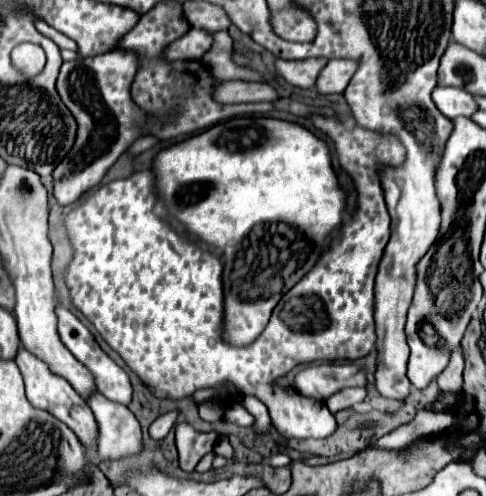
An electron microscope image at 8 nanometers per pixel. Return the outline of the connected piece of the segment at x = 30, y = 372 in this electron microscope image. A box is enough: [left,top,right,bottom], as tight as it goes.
[16,346,98,458]

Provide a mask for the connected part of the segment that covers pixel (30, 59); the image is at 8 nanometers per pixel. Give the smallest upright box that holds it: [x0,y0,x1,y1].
[10,44,46,80]

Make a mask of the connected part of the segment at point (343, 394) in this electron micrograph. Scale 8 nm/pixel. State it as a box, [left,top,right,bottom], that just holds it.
[326,388,366,414]

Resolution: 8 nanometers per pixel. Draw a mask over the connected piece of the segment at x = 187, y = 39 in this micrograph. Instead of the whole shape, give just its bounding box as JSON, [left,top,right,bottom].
[166,28,214,60]

